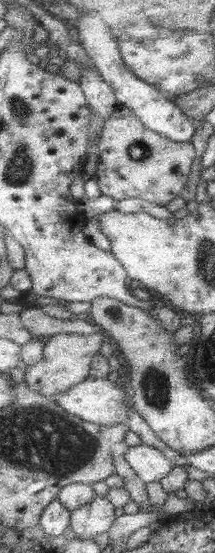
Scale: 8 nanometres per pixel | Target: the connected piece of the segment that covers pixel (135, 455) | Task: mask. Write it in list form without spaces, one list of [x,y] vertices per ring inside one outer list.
[[[140,444],[129,447],[125,451],[125,458],[145,483],[161,481],[175,467],[175,464],[171,463],[159,449],[151,447],[151,445]]]

